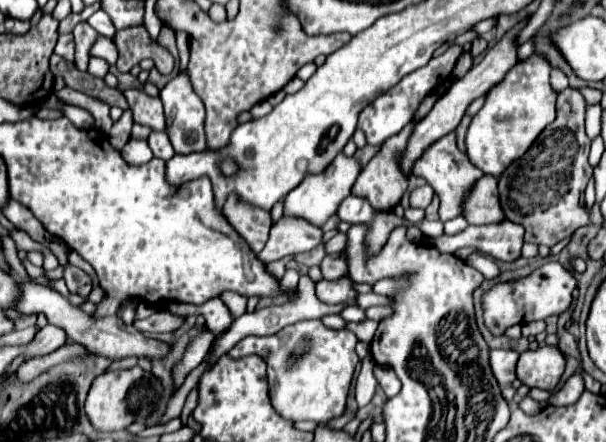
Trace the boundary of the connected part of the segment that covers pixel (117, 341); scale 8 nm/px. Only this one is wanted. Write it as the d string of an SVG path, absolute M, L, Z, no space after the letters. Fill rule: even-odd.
M22 281L22 291L26 291L26 295L22 297L22 307L16 307L18 311L22 311L22 313L44 313L48 323L62 327L74 343L84 345L88 351L92 351L96 355L104 355L108 359L126 359L126 357L164 359L172 349L170 343L150 339L150 337L142 335L138 329L134 329L132 325L124 325L116 315L110 315L108 319L92 319L90 315L82 313L76 305L72 305L68 299L64 299L58 291L54 291L50 287Z

